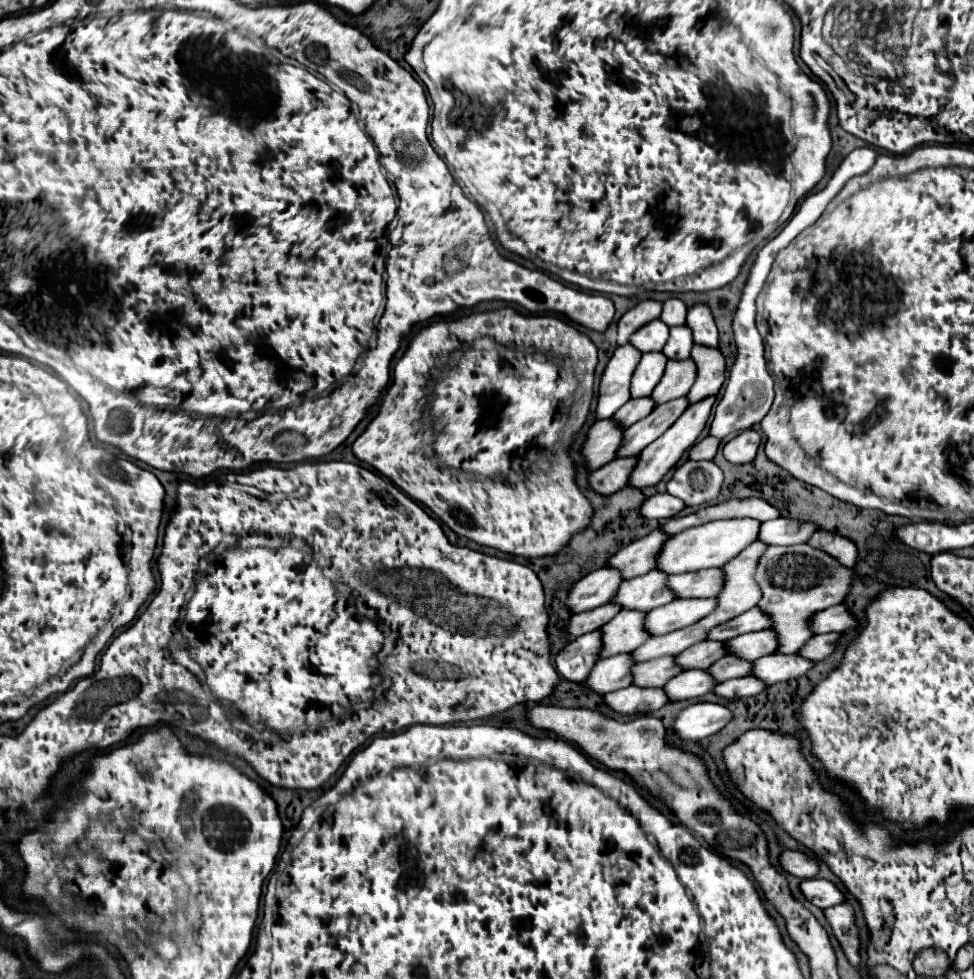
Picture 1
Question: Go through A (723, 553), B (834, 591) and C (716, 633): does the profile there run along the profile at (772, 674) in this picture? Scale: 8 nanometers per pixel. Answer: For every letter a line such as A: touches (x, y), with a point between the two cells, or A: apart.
A: apart
B: touches (784, 654)
C: apart

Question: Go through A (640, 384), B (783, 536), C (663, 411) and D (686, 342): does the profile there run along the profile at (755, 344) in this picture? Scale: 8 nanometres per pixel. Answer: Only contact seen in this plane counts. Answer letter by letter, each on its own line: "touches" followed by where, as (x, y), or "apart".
A: apart
B: apart
C: apart
D: apart

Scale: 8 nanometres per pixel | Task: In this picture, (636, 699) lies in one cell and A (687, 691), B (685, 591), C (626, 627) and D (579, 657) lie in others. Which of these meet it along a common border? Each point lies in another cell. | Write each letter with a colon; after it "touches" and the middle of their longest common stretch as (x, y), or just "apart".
A: touches (665, 694)
B: apart
C: apart
D: apart

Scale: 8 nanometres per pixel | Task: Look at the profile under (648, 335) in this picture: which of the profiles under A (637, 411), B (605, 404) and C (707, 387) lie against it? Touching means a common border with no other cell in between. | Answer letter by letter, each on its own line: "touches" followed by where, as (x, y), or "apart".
A: apart
B: touches (635, 348)
C: apart

